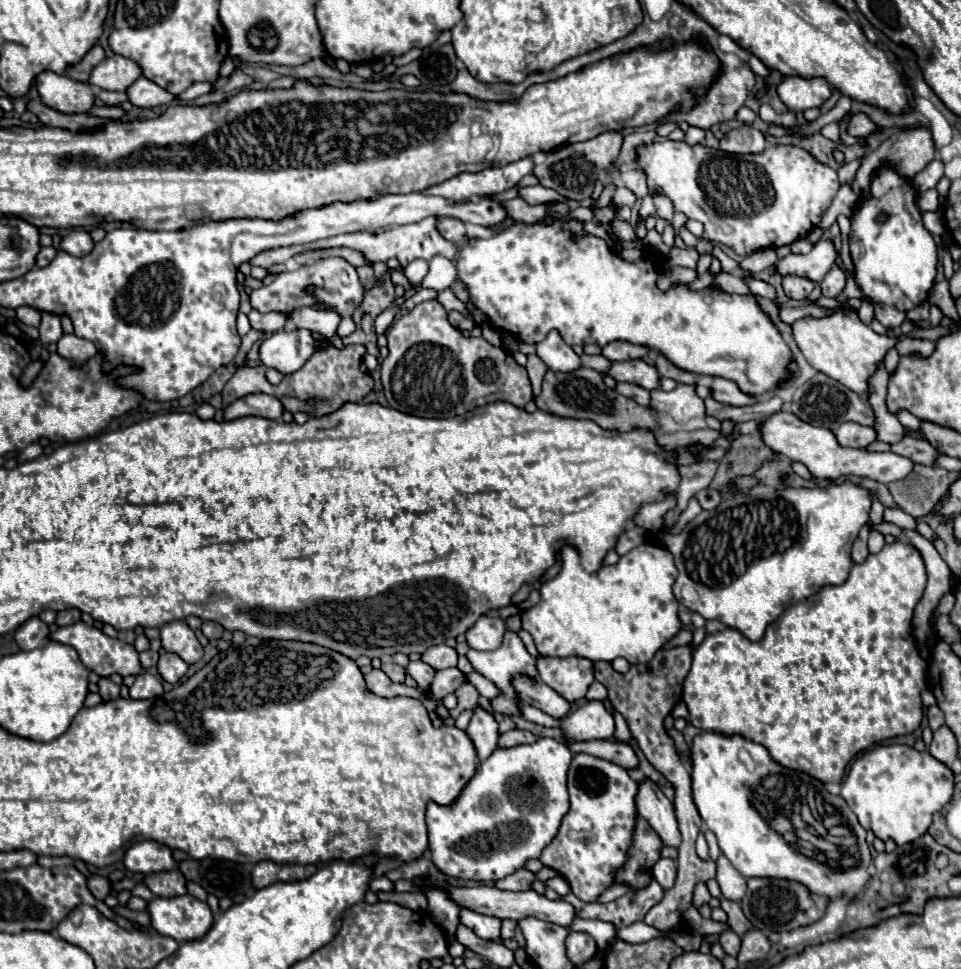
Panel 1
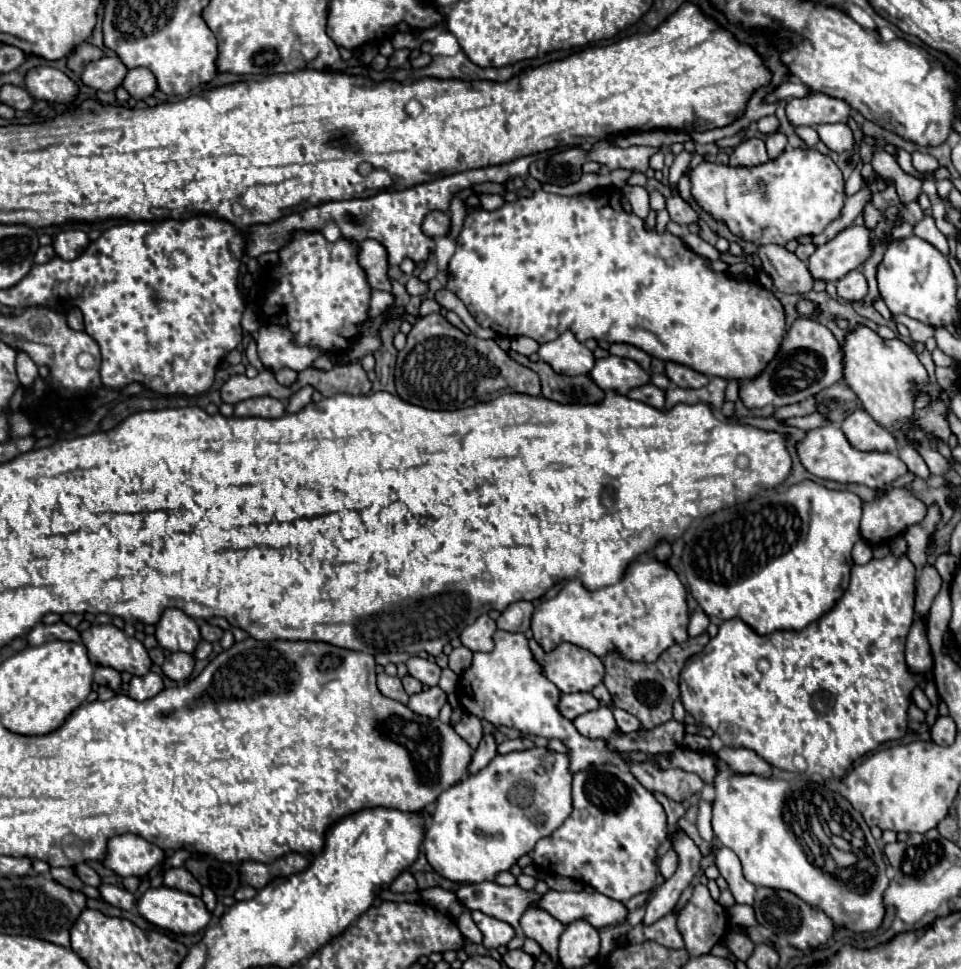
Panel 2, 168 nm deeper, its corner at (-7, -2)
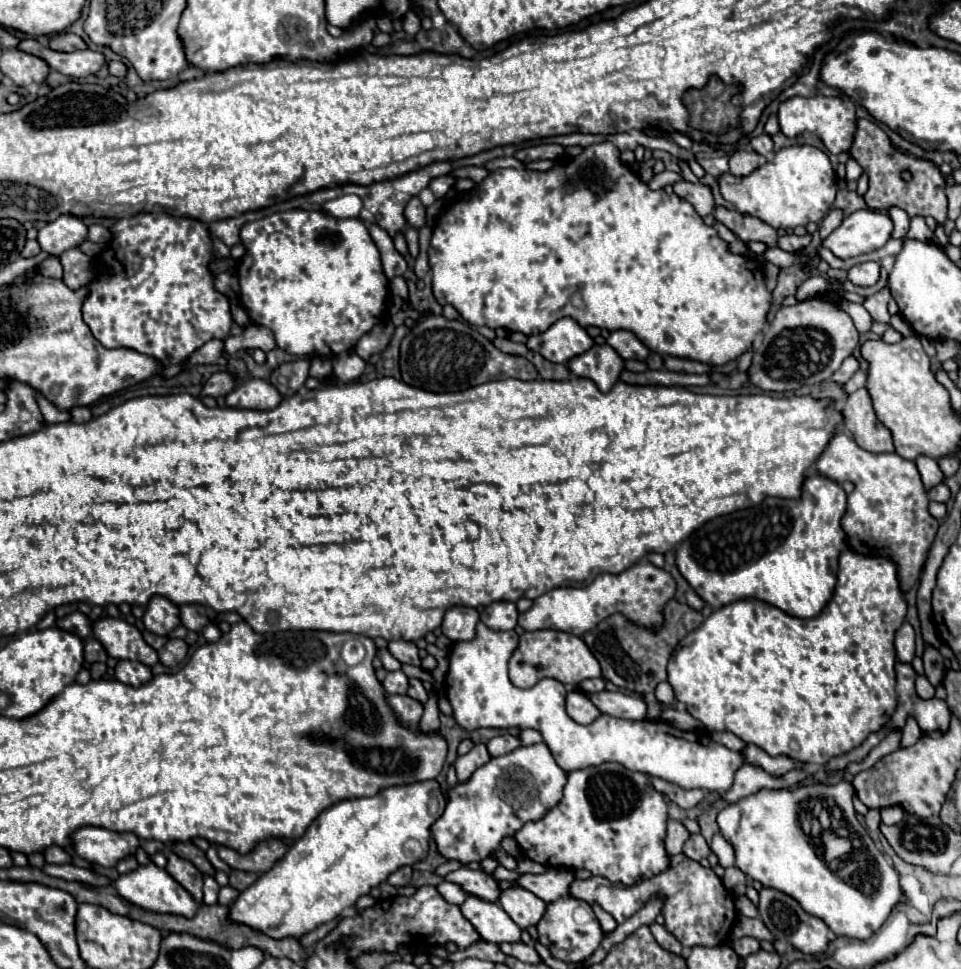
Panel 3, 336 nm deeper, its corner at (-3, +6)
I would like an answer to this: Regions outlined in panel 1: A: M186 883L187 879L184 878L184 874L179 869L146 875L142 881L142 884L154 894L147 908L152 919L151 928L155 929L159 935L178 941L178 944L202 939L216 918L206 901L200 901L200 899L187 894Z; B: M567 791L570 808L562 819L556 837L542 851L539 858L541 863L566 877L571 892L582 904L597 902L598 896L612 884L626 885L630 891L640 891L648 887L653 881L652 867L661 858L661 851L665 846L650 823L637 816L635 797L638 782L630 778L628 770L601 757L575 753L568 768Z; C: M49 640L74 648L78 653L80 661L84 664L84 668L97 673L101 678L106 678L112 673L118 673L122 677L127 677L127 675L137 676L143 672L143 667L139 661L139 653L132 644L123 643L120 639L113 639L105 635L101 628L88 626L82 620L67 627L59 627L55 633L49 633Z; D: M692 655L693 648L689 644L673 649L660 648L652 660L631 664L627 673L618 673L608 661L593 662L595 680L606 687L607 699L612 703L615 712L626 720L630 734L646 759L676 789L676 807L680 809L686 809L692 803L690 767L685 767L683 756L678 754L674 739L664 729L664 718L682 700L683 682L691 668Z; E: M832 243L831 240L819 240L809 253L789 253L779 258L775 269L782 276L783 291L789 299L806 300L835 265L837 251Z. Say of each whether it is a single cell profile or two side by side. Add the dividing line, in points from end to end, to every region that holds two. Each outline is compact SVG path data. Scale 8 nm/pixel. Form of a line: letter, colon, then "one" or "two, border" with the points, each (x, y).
A: two, border (186, 894), (171, 897), (154, 896)
B: two, border (637, 816), (625, 860), (613, 873), (615, 883)
C: one
D: one
E: two, border (782, 277), (787, 275), (802, 276), (815, 284)

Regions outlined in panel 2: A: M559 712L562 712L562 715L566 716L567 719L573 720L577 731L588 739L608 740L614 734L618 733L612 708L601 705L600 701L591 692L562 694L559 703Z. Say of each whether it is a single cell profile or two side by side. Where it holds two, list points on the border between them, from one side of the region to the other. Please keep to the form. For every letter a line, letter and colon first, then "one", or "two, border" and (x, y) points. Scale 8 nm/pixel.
A: two, border (601, 705), (597, 709), (582, 712), (572, 719)

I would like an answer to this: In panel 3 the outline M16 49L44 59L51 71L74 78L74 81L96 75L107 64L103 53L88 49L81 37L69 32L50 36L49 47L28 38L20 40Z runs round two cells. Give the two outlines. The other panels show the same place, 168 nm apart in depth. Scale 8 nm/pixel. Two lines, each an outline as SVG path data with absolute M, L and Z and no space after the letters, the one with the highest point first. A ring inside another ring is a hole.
M69 32L50 36L49 48L53 49L53 51L64 53L88 49L86 42L81 37Z
M34 38L20 40L16 49L44 59L51 71L74 78L74 81L89 75L96 75L102 69L101 67L107 64L103 53L91 49L72 53L57 52L49 47L43 47Z

